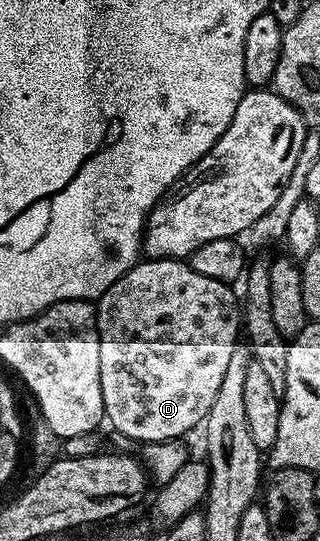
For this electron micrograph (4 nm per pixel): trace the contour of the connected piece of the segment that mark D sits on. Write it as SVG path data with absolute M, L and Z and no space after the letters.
M140 259L125 275L117 278L109 290L97 300L97 323L99 325L99 345L101 346L101 398L103 399L103 415L106 423L112 424L123 436L131 440L140 440L140 445L164 444L166 440L179 440L186 432L202 425L209 414L209 406L213 406L213 398L217 398L217 390L221 387L221 378L225 378L225 369L229 367L229 357L235 345L241 340L241 304L235 301L236 289L230 284L222 284L213 278L205 278L205 274L197 274L190 263L182 259L153 260Z

